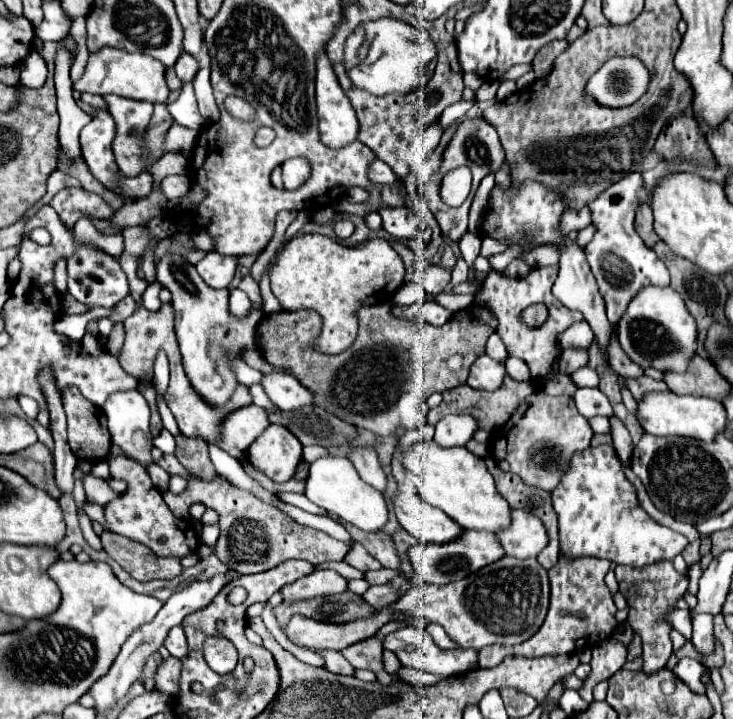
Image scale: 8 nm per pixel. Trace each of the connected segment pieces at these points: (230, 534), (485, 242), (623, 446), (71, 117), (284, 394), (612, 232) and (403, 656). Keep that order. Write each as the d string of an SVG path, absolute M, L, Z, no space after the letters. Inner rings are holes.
M190 475L188 485L180 495L166 491L166 493L162 493L162 497L172 513L178 518L188 519L189 506L194 503L202 503L206 507L218 511L220 539L214 547L214 553L230 569L234 569L242 575L268 571L288 559L304 559L304 561L312 563L314 567L318 567L320 563L326 563L326 561L342 561L344 555L350 551L348 543L330 539L328 535L324 535L312 527L304 527L304 525L296 523L290 515L280 511L276 505L264 503L254 493L232 485L222 475L216 475L210 481L204 481L200 477Z
M484 237L484 239L482 239L482 251L480 251L480 255L490 257L492 251L502 251L502 249L504 249L504 239L490 239L490 237Z
M610 419L612 423L612 441L614 441L614 449L618 453L618 457L628 463L632 457L632 441L630 441L630 433L624 427L624 423L620 419Z
M58 47L56 51L56 91L58 91L58 115L60 115L60 147L70 161L80 159L78 135L84 125L92 121L88 113L84 113L72 97L72 81L70 67L74 63L72 51L66 47Z
M266 373L260 381L268 399L282 411L298 409L304 405L312 405L312 393L304 389L292 375L286 373Z
M630 173L622 181L610 185L610 189L602 191L600 197L590 201L588 209L592 213L592 225L596 233L592 241L584 247L588 265L596 277L598 291L602 293L608 321L616 325L616 321L626 311L630 299L646 285L670 285L670 275L666 265L656 257L656 253L644 245L644 241L634 231L634 215L638 207L638 191L642 189L640 173Z
M404 627L386 635L382 645L384 649L394 651L404 667L410 665L414 669L428 671L434 675L460 675L478 661L478 653L474 649L444 651L432 641L426 631L420 631L416 627ZM406 645L414 645L416 651L406 651Z

